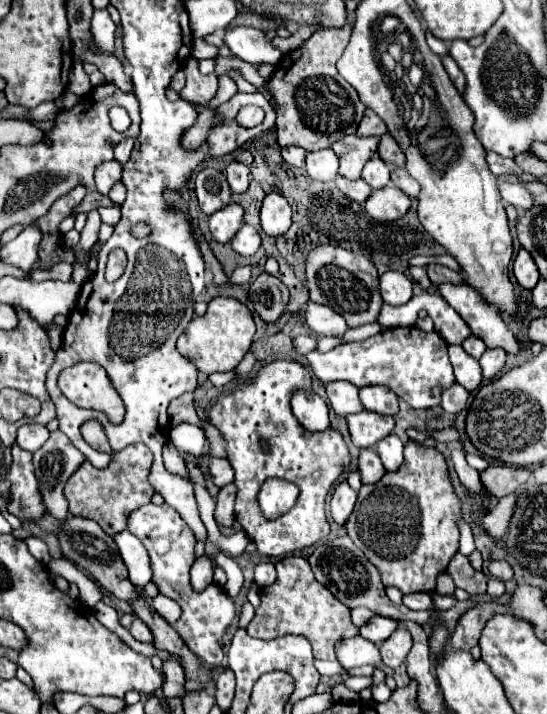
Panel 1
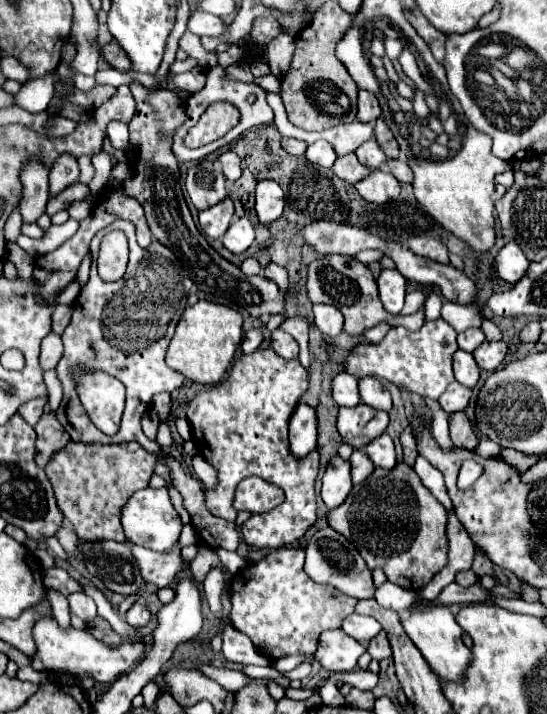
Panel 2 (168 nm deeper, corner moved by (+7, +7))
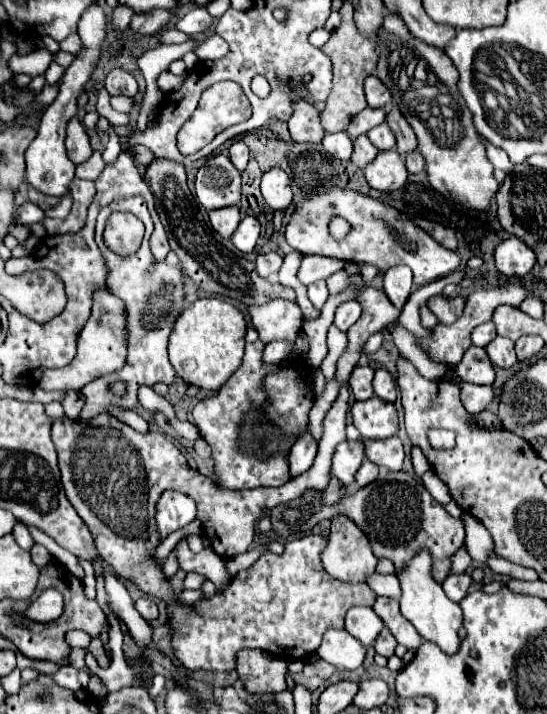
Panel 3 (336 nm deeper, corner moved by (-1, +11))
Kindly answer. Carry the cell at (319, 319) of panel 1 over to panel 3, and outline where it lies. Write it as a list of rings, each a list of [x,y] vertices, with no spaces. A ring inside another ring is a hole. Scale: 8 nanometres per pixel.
[[[346,301],[342,303],[338,309],[336,309],[336,317],[334,317],[334,325],[340,329],[340,331],[348,331],[360,317],[362,309],[356,301]]]

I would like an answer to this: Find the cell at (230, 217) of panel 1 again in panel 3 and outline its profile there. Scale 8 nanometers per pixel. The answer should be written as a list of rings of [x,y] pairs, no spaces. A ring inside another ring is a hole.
[[[224,207],[210,211],[210,223],[214,231],[218,231],[224,239],[230,239],[240,223],[240,209],[238,207]]]

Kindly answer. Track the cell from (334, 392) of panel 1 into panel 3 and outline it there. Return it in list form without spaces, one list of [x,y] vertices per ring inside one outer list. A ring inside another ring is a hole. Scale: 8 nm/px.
[[[356,365],[356,369],[352,371],[348,385],[354,393],[356,399],[370,399],[374,395],[372,391],[372,377],[374,377],[374,369],[368,365]]]

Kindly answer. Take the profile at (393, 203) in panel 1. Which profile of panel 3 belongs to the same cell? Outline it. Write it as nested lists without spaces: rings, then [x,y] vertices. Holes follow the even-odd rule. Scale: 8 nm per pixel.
[[[398,151],[378,153],[378,157],[364,167],[364,175],[368,185],[378,191],[396,191],[404,187],[408,179],[404,159]]]

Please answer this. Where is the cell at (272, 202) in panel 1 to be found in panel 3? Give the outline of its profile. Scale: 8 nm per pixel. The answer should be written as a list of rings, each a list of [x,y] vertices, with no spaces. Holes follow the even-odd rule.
[[[270,169],[262,177],[262,195],[270,209],[284,211],[292,203],[290,179],[282,169]]]

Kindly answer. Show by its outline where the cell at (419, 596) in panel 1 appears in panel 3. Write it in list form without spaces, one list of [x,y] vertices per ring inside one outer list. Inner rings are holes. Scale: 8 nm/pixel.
[[[374,573],[372,577],[368,577],[368,585],[372,587],[372,591],[376,595],[386,595],[392,599],[400,599],[400,581],[396,575],[380,575]]]

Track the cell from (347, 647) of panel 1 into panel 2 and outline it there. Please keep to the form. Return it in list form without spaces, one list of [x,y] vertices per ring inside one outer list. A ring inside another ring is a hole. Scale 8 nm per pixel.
[[[342,629],[336,631],[324,631],[318,641],[318,649],[314,653],[314,659],[326,669],[326,671],[352,671],[358,663],[358,657],[366,651],[362,643],[348,637]]]

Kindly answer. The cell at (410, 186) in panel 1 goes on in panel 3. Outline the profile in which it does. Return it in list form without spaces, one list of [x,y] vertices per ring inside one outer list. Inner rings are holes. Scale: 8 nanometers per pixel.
[[[412,151],[406,155],[406,169],[408,173],[420,173],[424,169],[424,159],[418,151]]]

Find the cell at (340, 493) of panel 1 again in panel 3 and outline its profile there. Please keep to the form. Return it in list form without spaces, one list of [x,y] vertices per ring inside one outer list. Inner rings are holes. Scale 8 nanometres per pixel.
[[[342,441],[336,447],[332,459],[332,475],[344,485],[350,487],[354,483],[354,475],[364,459],[364,447],[360,441]]]

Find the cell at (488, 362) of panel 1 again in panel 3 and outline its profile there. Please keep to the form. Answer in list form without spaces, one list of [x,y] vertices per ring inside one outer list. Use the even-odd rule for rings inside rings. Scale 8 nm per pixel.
[[[496,337],[486,345],[486,353],[496,367],[512,367],[518,359],[514,353],[514,341],[506,337]]]

